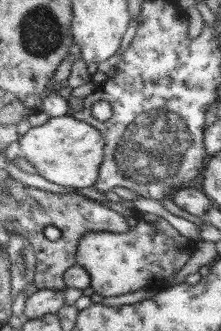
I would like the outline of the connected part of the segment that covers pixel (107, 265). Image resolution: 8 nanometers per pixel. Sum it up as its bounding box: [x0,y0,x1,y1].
[76,212,196,297]

